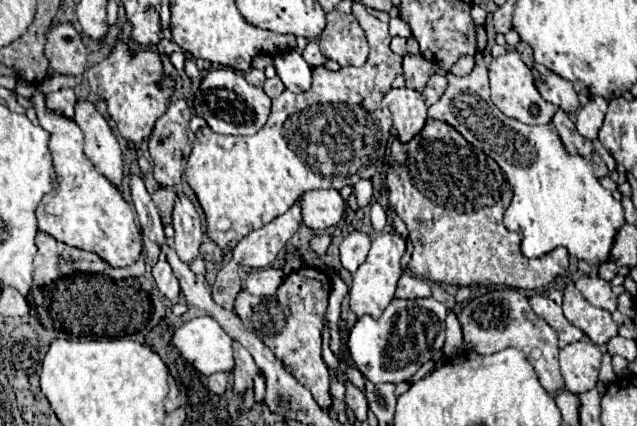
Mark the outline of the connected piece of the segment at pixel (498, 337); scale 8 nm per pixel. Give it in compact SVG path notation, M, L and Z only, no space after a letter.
M496 289L468 301L468 305L460 311L458 321L462 325L464 343L468 349L480 355L492 355L506 347L522 349L548 393L556 393L564 387L558 367L558 335L532 311L528 299L518 289Z

